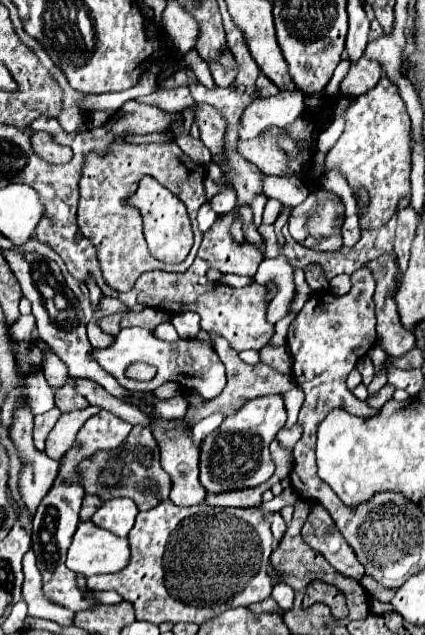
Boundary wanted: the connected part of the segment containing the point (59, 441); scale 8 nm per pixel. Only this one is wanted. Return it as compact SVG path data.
M90 405L83 410L62 413L46 439L46 455L60 461L60 457L64 457L64 453L74 444L80 425L99 412L99 407Z

